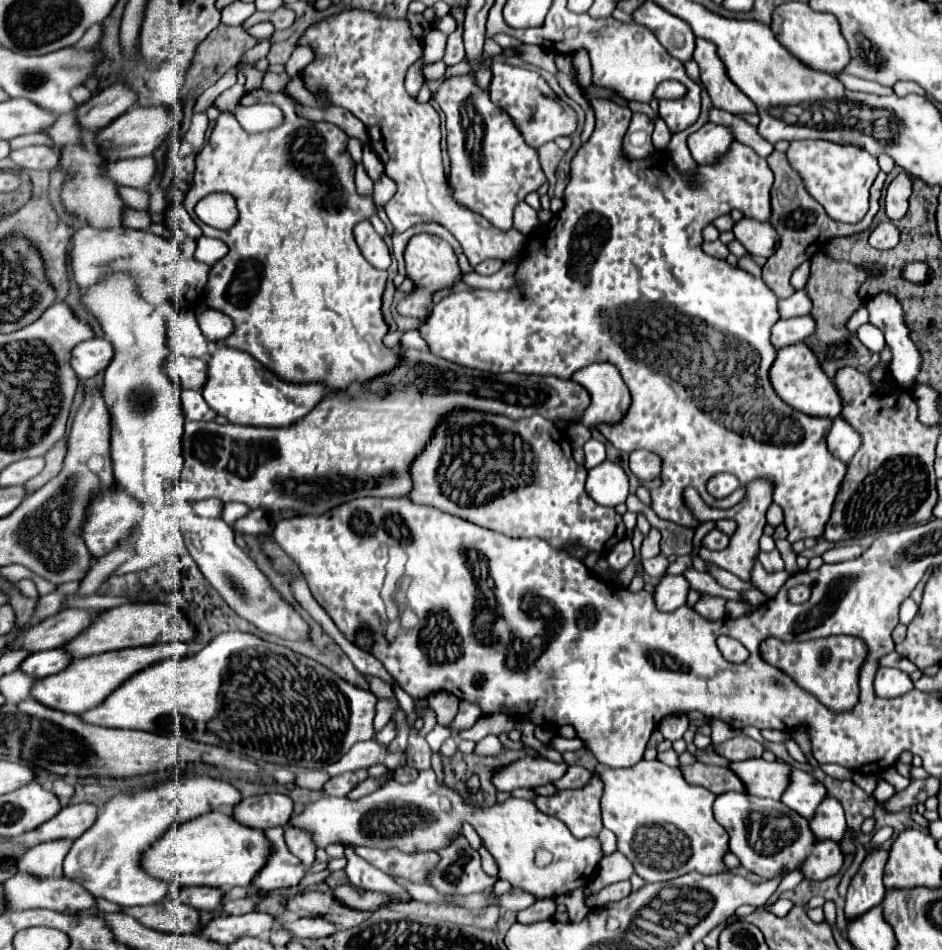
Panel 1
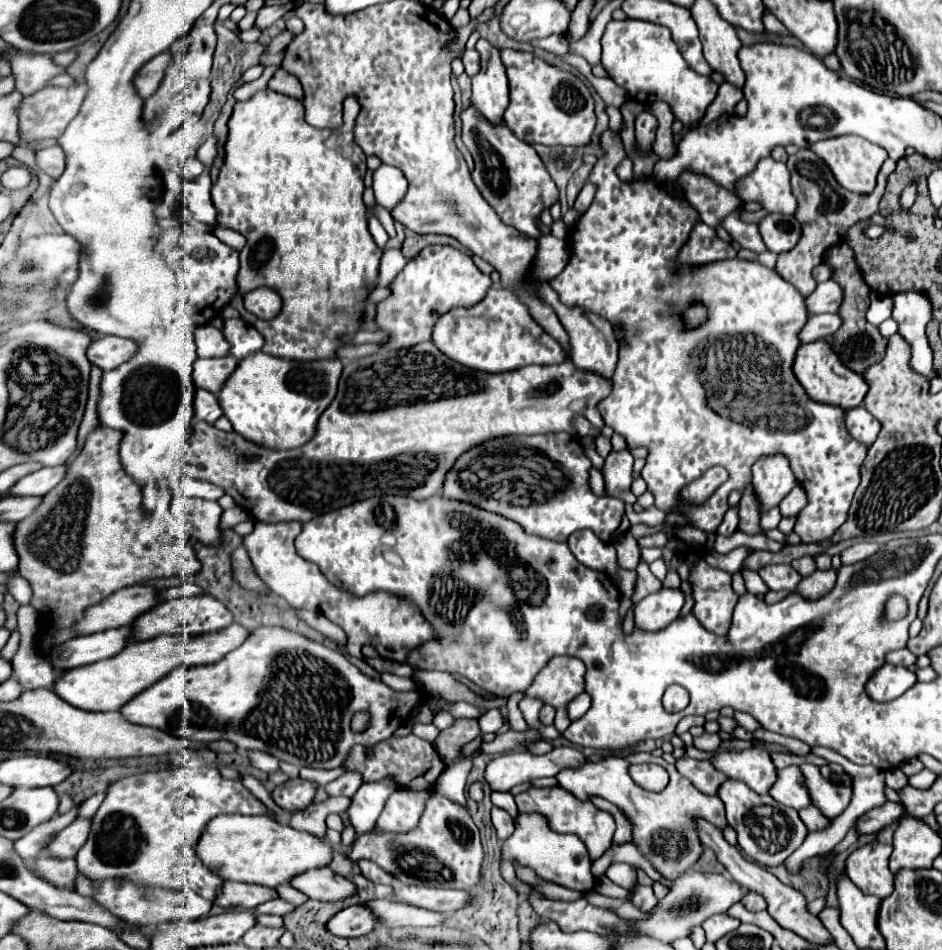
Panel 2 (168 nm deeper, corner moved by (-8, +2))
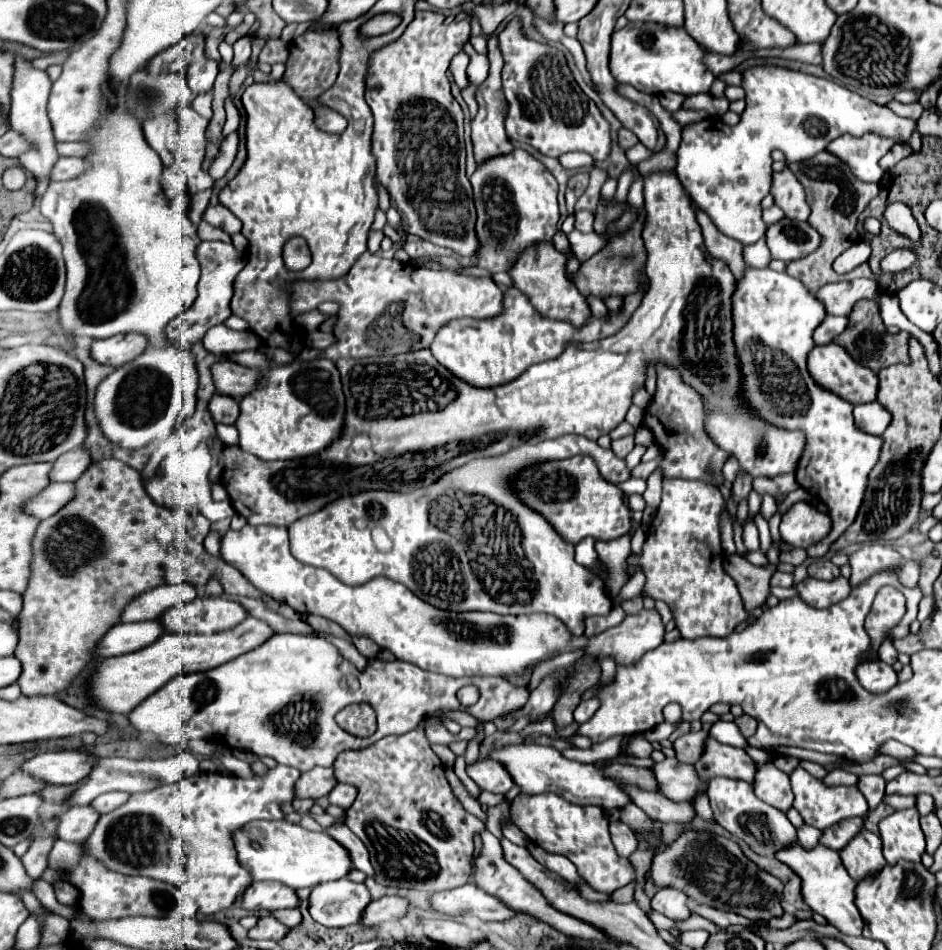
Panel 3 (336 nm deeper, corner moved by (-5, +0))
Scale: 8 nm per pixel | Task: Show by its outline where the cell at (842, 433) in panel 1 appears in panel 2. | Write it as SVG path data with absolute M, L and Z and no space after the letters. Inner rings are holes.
M856 406L852 410L846 410L846 428L854 440L870 446L880 432L880 422L862 406Z

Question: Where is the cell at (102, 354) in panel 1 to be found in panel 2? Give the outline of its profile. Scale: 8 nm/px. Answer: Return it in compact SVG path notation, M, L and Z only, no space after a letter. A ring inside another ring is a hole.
M102 336L90 344L86 354L94 366L106 372L130 360L136 354L136 344L132 340L118 338L118 336Z

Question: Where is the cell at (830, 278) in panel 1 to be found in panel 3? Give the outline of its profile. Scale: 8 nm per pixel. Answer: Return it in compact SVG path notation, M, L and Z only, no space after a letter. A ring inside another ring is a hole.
M875 300L857 302L857 306L853 308L849 316L847 330L839 338L835 338L835 342L843 346L859 364L869 366L873 372L879 372L881 368L891 366L891 364L907 364L909 362L907 340L909 340L907 332L897 332L897 334L887 332L879 314L879 304Z

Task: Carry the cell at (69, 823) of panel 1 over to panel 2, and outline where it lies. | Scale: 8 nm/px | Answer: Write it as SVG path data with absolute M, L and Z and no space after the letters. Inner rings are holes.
M94 794L92 798L88 798L86 802L82 802L78 806L78 818L84 818L84 820L92 820L94 818L94 812L100 808L104 800L104 794Z

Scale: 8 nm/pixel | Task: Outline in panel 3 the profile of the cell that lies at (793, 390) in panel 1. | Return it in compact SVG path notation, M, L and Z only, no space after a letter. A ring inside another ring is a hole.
M831 342L825 346L815 346L809 354L809 372L819 386L833 390L835 394L839 394L843 400L847 400L851 404L867 404L877 398L877 390L879 390L877 374L867 366L859 366L847 354L847 350L843 350L839 344Z

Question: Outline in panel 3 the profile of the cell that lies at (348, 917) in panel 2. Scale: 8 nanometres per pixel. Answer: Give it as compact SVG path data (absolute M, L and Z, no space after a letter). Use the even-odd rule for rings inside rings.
M383 896L379 900L373 900L365 908L365 914L363 914L361 922L365 926L373 926L373 924L383 922L383 920L399 920L399 918L403 918L407 914L407 906L409 906L407 898Z

